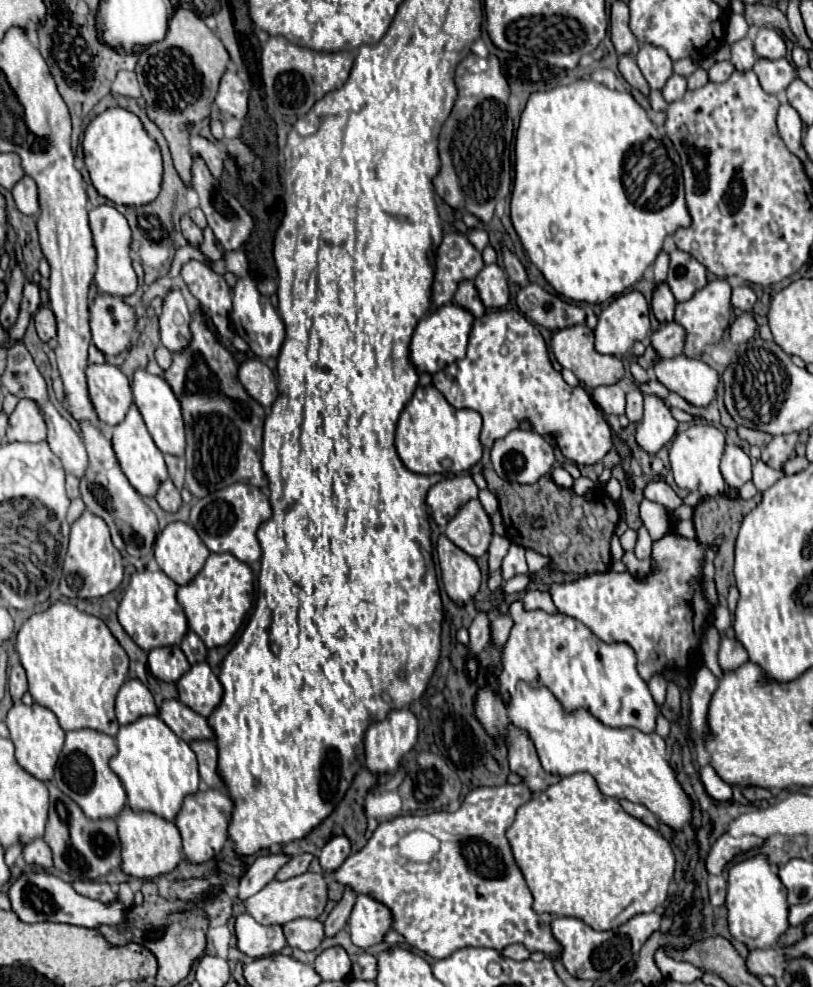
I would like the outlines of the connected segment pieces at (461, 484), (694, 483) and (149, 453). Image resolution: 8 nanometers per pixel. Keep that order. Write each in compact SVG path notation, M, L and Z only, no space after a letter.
M471 474L451 476L429 488L427 506L431 508L431 516L439 528L445 528L447 522L455 516L457 508L471 498L477 498L477 484Z
M693 424L685 432L679 432L669 448L669 464L675 484L685 490L699 490L701 496L717 496L725 492L725 482L719 472L723 448L725 448L725 438L721 430L711 424Z
M135 404L129 408L125 420L115 426L113 448L115 448L117 460L121 464L121 470L127 476L127 480L131 482L131 486L141 496L151 496L153 498L157 494L161 482L165 482L165 478L169 478L169 474L167 474L167 466L165 466L165 460L163 460L163 454L155 446L153 438L149 436L147 428L145 428L145 422L143 422L143 418L141 418L141 414L139 414L139 410L137 410Z

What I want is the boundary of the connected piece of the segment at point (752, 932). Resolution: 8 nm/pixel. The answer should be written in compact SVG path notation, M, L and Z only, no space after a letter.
M765 854L751 856L741 860L729 868L727 878L727 920L729 932L735 940L757 946L757 948L771 948L777 938L787 930L787 890L779 876L771 870L771 864Z

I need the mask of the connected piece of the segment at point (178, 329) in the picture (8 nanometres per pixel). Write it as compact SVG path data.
M171 288L163 298L163 306L159 314L159 336L161 336L161 344L167 350L177 352L189 344L191 340L189 320L191 320L191 312L185 304L181 290Z

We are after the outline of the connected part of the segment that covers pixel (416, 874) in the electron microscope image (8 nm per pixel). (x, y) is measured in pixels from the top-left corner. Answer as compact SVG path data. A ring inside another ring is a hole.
M505 784L495 788L475 788L471 790L457 812L433 812L427 816L397 816L393 820L381 822L373 832L371 840L363 850L351 854L339 870L325 874L345 886L351 886L357 894L367 894L377 902L383 902L393 914L393 928L405 936L405 940L433 956L435 960L451 956L455 950L475 946L475 948L493 948L503 950L509 944L523 944L529 952L559 954L561 946L551 934L551 916L537 914L533 910L533 896L525 884L525 878L513 858L513 850L505 836L507 828L515 820L519 806L531 800L531 790L525 784ZM413 830L431 832L439 838L441 848L433 862L413 864L403 860L397 854L397 840Z

